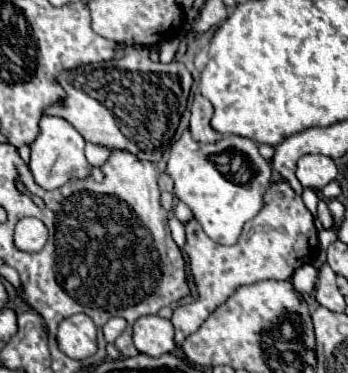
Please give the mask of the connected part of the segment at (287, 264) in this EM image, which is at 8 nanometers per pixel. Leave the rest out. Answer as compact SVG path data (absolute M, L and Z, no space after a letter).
M287 181L271 183L263 195L263 209L243 227L239 241L233 247L213 243L203 227L191 217L185 223L187 243L185 253L189 257L189 271L197 289L197 299L191 305L183 305L173 311L171 323L175 327L175 343L181 345L201 323L229 299L237 285L247 285L263 279L287 281L305 263L311 263L319 255L319 239L311 211L305 207L301 195L297 195Z

